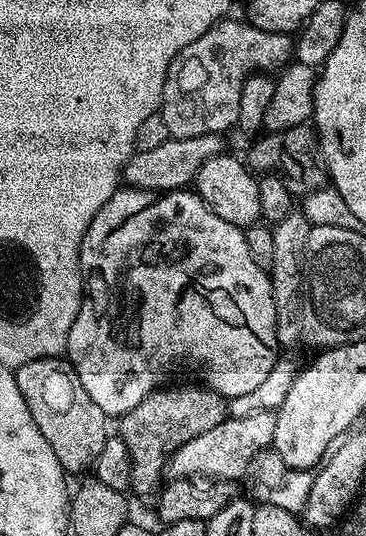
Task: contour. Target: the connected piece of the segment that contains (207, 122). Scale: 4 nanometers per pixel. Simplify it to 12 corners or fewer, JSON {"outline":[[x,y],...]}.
{"outline":[[224,19],[173,59],[172,137],[239,124],[246,77],[292,60],[288,34]]}

